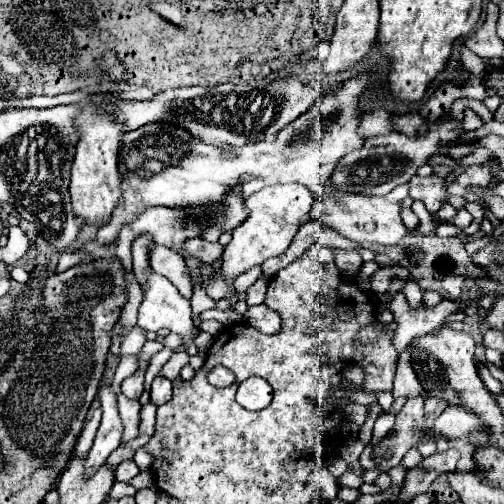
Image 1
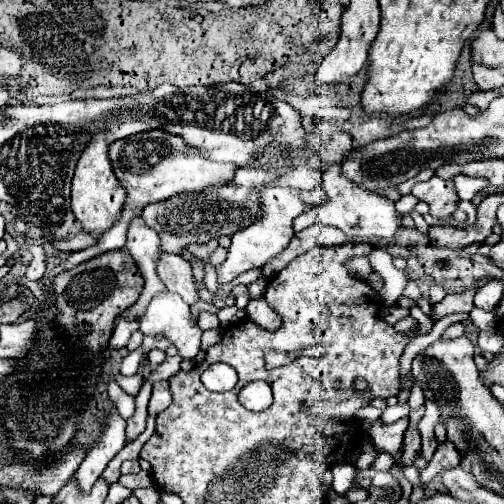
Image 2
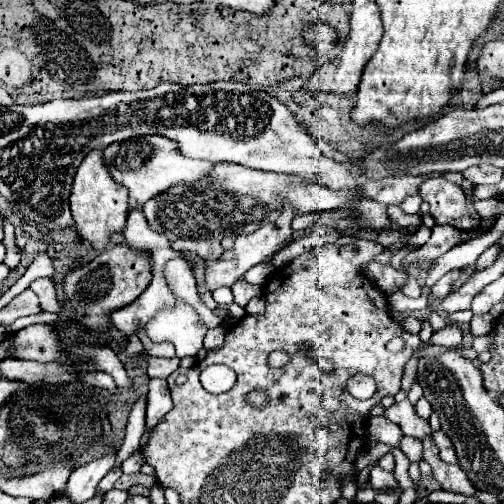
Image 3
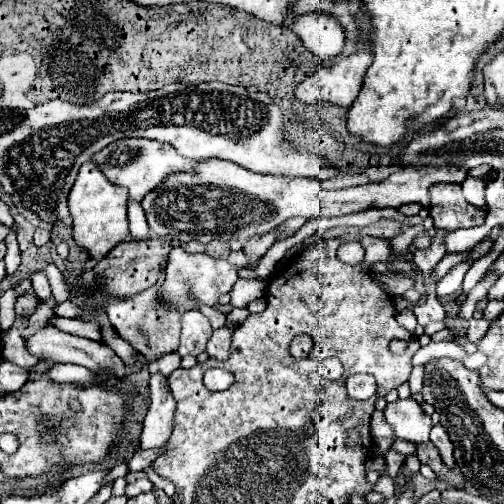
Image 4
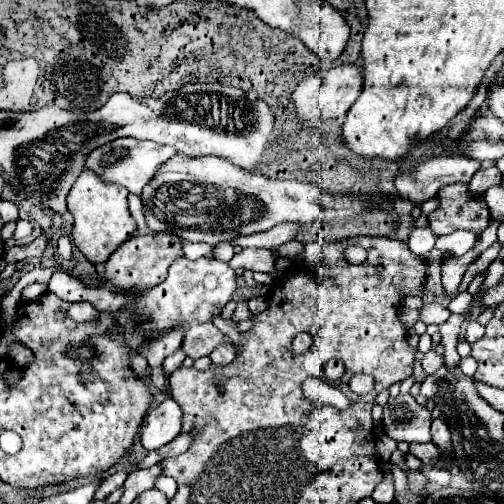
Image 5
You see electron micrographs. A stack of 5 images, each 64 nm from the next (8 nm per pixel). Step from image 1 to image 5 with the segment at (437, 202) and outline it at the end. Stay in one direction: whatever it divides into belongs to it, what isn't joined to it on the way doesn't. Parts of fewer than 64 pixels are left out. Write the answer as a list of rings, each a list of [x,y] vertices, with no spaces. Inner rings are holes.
[[[450,184],[438,192],[440,206],[428,216],[428,226],[436,236],[452,234],[454,230],[472,230],[480,236],[488,222],[488,206],[484,194],[470,194],[466,184]]]

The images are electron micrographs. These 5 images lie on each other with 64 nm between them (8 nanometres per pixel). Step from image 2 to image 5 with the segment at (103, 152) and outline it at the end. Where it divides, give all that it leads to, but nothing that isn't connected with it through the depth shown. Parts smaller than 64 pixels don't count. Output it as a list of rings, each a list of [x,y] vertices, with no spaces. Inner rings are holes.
[[[86,170],[78,176],[74,182],[70,194],[68,194],[68,212],[74,216],[74,228],[72,228],[72,240],[76,248],[92,262],[92,264],[104,264],[108,256],[128,238],[136,232],[136,222],[130,216],[128,210],[128,190],[120,188],[116,184],[102,182],[94,172]]]

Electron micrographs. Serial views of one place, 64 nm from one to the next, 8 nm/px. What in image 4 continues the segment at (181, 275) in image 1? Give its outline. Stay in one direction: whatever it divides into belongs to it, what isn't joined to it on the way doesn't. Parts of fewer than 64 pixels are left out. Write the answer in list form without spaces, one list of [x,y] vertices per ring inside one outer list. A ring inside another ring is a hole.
[[[204,306],[204,308],[202,308],[202,314],[210,320],[212,328],[224,328],[224,326],[226,326],[226,316],[224,316],[220,310],[214,310],[214,308]]]

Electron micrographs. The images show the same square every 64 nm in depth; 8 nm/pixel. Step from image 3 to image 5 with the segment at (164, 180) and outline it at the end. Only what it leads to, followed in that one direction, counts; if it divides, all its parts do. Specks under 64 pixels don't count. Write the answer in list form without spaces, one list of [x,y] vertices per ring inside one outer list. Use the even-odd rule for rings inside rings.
[[[120,138],[120,140],[112,140],[112,144],[104,144],[104,146],[96,148],[92,154],[88,154],[84,168],[96,172],[104,182],[120,184],[120,186],[128,188],[132,194],[140,196],[142,188],[156,176],[160,164],[164,164],[174,154],[176,154],[176,150],[166,144],[156,144],[152,140]]]

